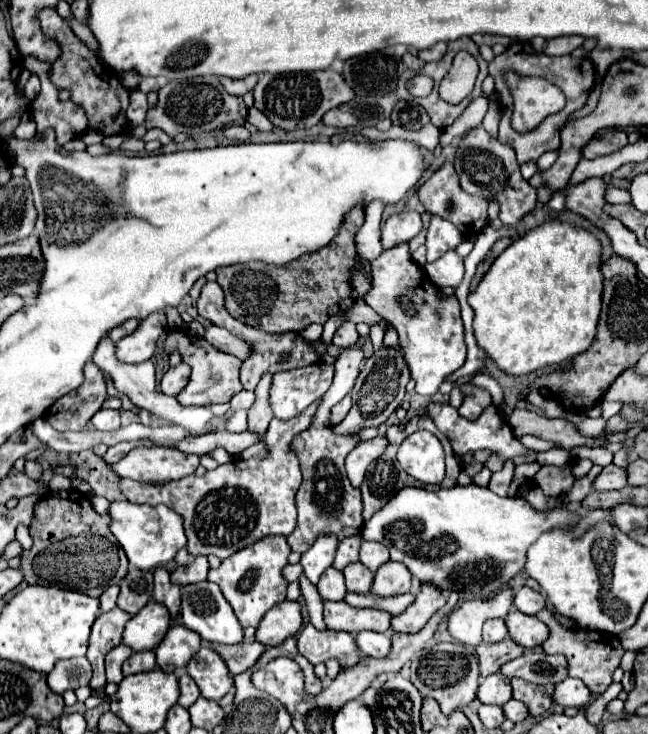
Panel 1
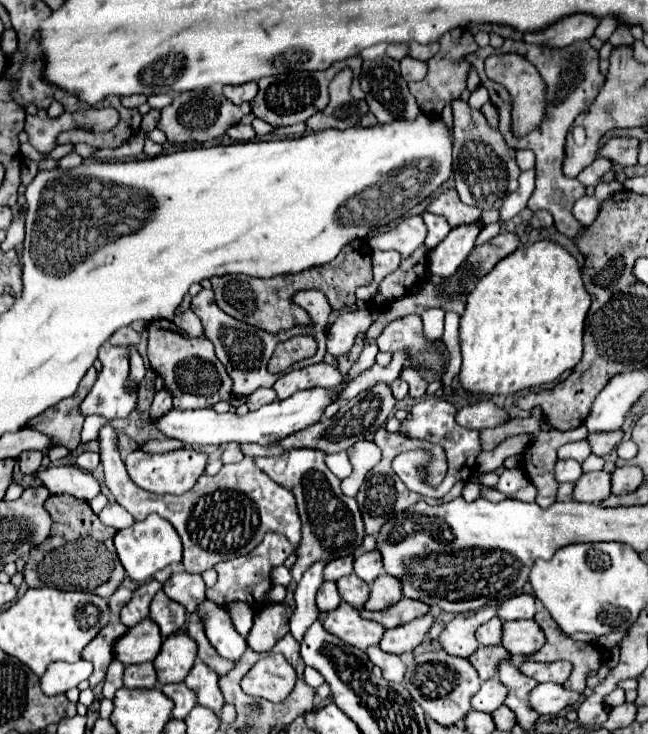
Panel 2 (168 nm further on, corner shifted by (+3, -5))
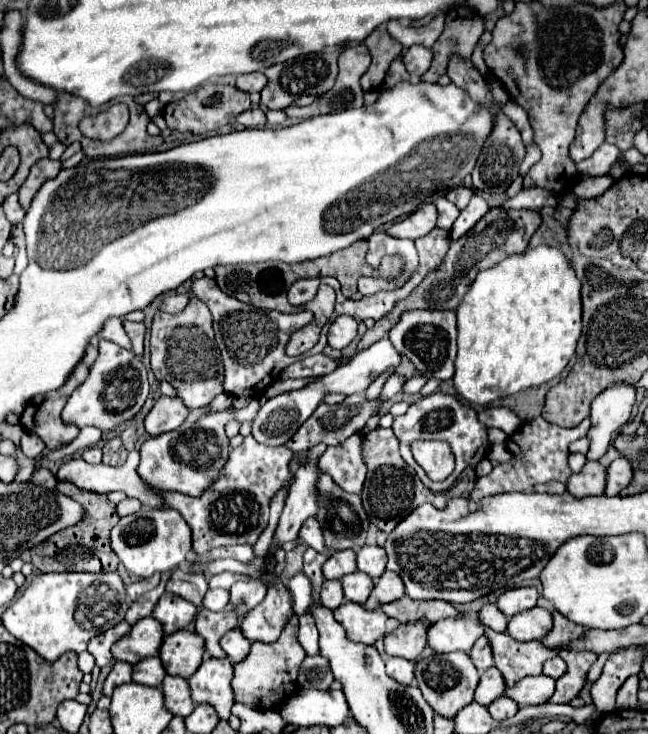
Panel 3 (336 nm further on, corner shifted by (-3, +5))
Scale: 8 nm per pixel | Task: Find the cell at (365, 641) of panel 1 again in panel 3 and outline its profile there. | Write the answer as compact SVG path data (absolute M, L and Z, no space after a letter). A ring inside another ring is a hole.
M389 656L385 664L387 664L387 674L391 678L395 678L397 682L403 682L403 684L411 684L411 680L413 680L413 668L415 668L413 662L403 660L399 656Z

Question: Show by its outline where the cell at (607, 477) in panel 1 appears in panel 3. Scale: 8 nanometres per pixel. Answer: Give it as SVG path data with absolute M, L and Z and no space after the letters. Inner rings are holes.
M587 462L581 472L571 474L567 480L567 492L575 496L595 496L605 492L607 470L599 462Z

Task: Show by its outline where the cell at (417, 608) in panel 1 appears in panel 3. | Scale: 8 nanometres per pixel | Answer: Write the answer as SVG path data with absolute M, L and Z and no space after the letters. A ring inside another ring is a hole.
M427 620L405 622L395 628L395 632L385 634L385 652L389 656L401 656L407 660L419 658L427 644Z

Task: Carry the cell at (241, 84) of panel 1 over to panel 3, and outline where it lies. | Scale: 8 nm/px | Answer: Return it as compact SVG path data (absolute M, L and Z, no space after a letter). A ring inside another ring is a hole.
M263 72L241 74L241 76L237 76L237 82L235 82L235 86L243 92L261 92L265 84L267 84L267 78Z

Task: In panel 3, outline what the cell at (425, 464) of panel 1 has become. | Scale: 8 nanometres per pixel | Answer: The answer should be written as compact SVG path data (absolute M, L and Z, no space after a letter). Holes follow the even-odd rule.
M435 392L429 396L423 396L421 400L417 400L415 404L409 406L409 410L403 416L397 416L393 422L393 432L399 438L400 454L407 465L410 466L415 473L425 473L424 470L416 463L411 452L411 442L413 440L445 440L449 442L453 454L455 454L455 470L453 474L439 482L436 486L435 482L429 480L427 475L420 475L423 484L433 492L445 492L449 490L457 476L467 468L467 466L477 466L485 456L487 456L487 448L489 448L489 440L487 440L487 428L477 420L477 412L469 406L463 404L459 398L451 396L451 394L443 394L443 392Z

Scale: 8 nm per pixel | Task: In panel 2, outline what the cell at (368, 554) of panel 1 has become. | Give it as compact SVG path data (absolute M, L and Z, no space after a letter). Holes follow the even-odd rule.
M371 550L371 552L361 552L355 556L355 574L371 584L381 572L383 572L383 562L381 562L381 552L379 550Z

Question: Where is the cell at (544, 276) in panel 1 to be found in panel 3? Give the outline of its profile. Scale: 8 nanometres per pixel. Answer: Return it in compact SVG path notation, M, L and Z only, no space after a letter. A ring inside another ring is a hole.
M537 246L519 256L505 258L499 266L477 274L469 292L457 308L459 350L455 360L455 388L471 404L487 406L529 386L539 386L563 372L575 354L583 330L581 322L581 282L571 262L559 248Z

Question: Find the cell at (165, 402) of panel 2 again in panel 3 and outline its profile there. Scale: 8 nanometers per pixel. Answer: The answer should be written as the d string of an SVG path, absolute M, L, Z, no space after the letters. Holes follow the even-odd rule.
M161 396L155 402L155 406L149 410L149 414L145 416L145 430L151 436L159 436L163 432L177 430L183 424L183 420L187 418L187 414L189 410L181 398Z

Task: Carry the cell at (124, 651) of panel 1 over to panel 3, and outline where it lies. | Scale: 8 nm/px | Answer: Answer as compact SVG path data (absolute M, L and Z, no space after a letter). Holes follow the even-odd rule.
M115 662L113 670L109 672L109 676L107 676L105 684L103 684L103 694L111 696L115 686L119 686L123 682L131 682L131 664L127 664L127 662Z

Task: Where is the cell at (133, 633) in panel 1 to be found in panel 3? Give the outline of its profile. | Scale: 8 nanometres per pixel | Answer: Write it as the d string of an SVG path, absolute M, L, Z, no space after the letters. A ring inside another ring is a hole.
M143 618L139 620L127 636L123 636L113 646L113 658L123 662L139 662L149 656L157 656L159 646L163 642L163 626L161 622L155 622L155 618Z

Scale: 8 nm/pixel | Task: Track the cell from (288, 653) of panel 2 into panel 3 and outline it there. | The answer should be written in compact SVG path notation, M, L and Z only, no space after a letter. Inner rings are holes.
M293 616L287 626L281 632L281 638L273 644L261 644L255 642L251 644L251 652L247 654L247 658L243 662L233 664L235 668L235 676L233 676L233 694L235 700L241 704L251 704L257 710L279 710L281 702L279 700L287 700L289 694L293 694L299 684L297 684L297 676L299 676L299 666L303 662L303 658L307 656L303 646L297 640L297 616Z

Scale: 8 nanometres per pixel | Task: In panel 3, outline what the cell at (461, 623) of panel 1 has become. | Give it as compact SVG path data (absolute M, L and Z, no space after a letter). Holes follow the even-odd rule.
M461 614L457 618L445 618L435 622L429 628L427 644L433 652L469 652L479 636L485 634L485 626L481 624L477 614Z

